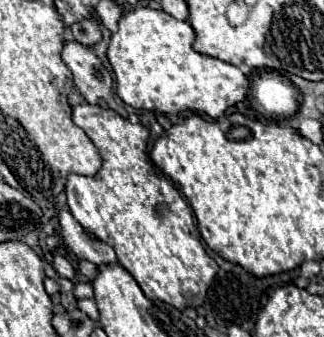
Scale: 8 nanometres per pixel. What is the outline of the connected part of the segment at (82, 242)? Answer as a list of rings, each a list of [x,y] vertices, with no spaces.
[[[61,209],[57,213],[57,219],[67,249],[71,249],[79,259],[87,257],[87,261],[95,265],[117,261],[113,247],[109,247],[105,241],[99,241],[89,231],[85,231],[67,209]]]

